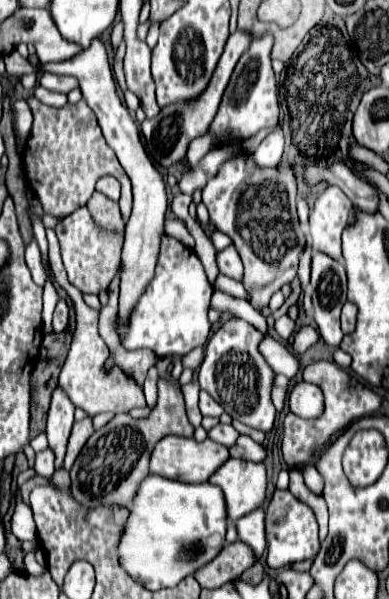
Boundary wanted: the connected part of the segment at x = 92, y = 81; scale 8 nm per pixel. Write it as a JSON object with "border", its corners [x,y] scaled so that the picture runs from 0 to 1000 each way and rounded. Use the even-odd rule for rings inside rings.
{"border":[[[239,63],[229,80],[213,80],[203,90],[193,90],[177,100],[111,107],[111,120],[198,130],[203,147],[213,154],[213,167],[244,187],[275,240],[296,250],[321,290],[332,294],[342,307],[342,354],[321,377],[321,407],[316,407],[316,424],[311,424],[316,454],[311,454],[311,487],[306,487],[306,524],[321,534],[321,524],[342,518],[342,504],[352,504],[362,484],[373,484],[373,471],[393,461],[393,444],[404,437],[404,397],[414,397],[414,391],[424,387],[419,367],[424,367],[424,351],[434,344],[424,304],[409,284],[393,277],[393,270],[373,257],[352,207],[342,204],[332,184],[316,177],[316,170],[301,160],[290,120],[285,120],[260,63]]]}

